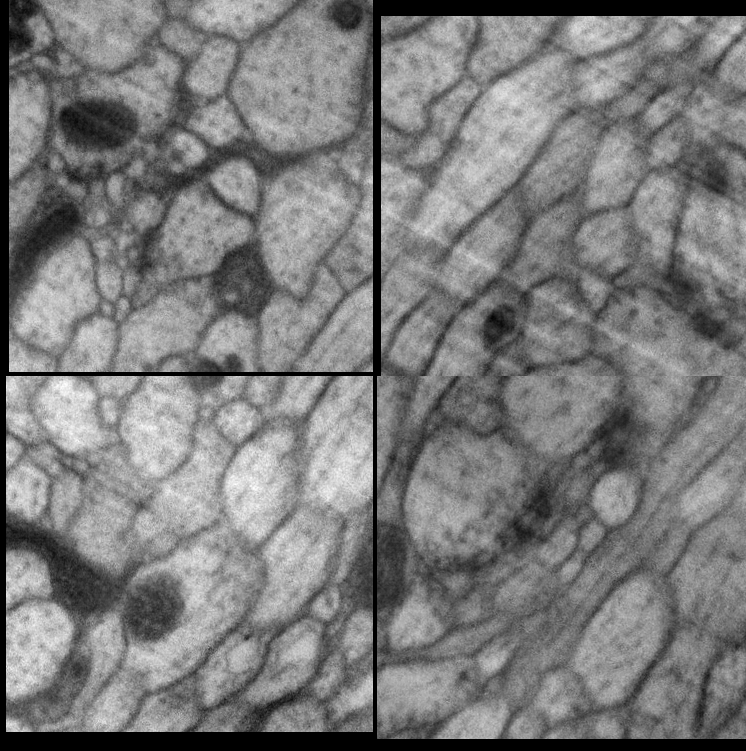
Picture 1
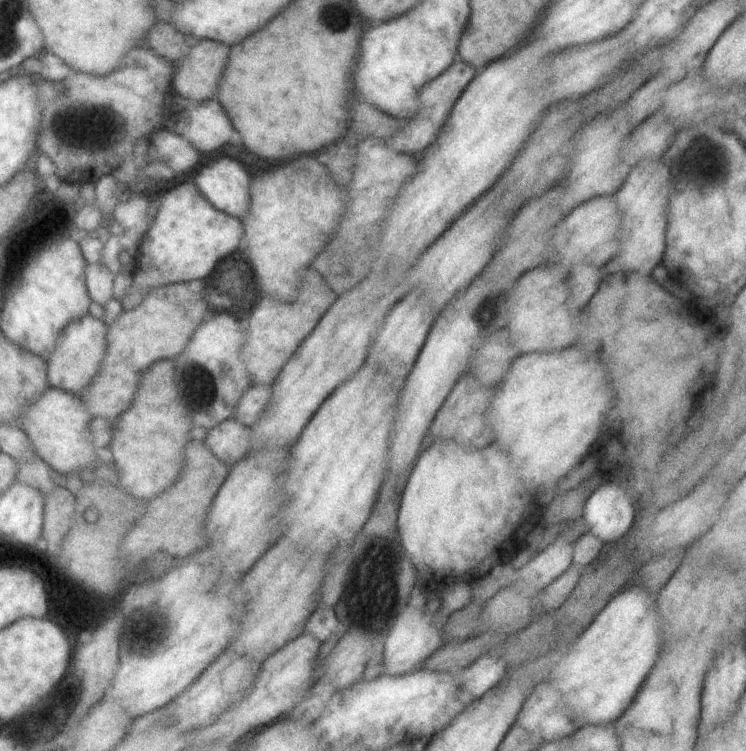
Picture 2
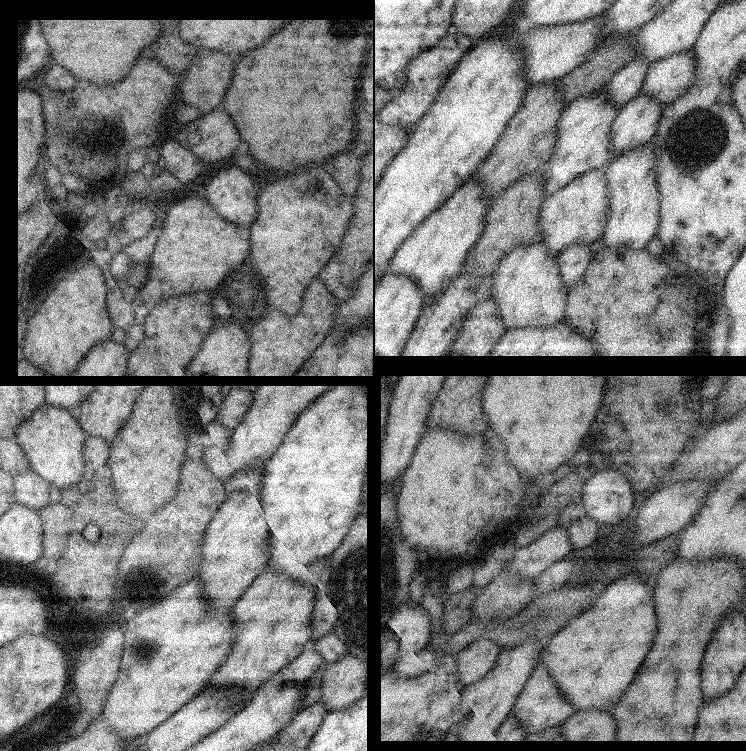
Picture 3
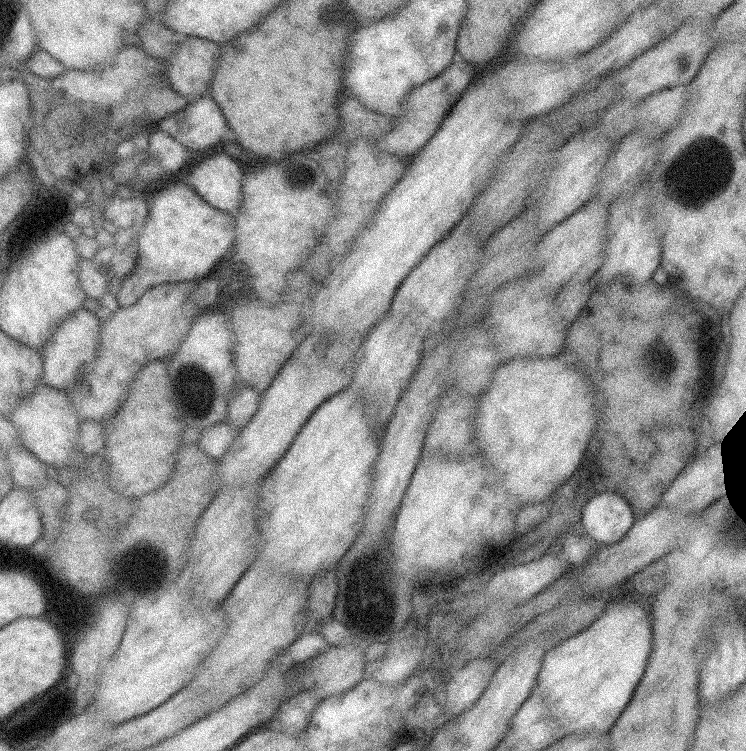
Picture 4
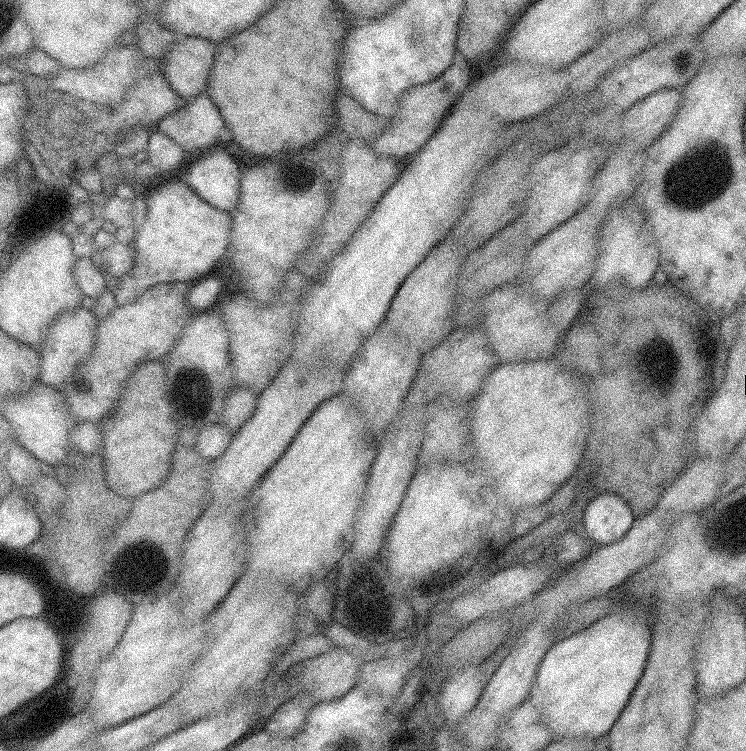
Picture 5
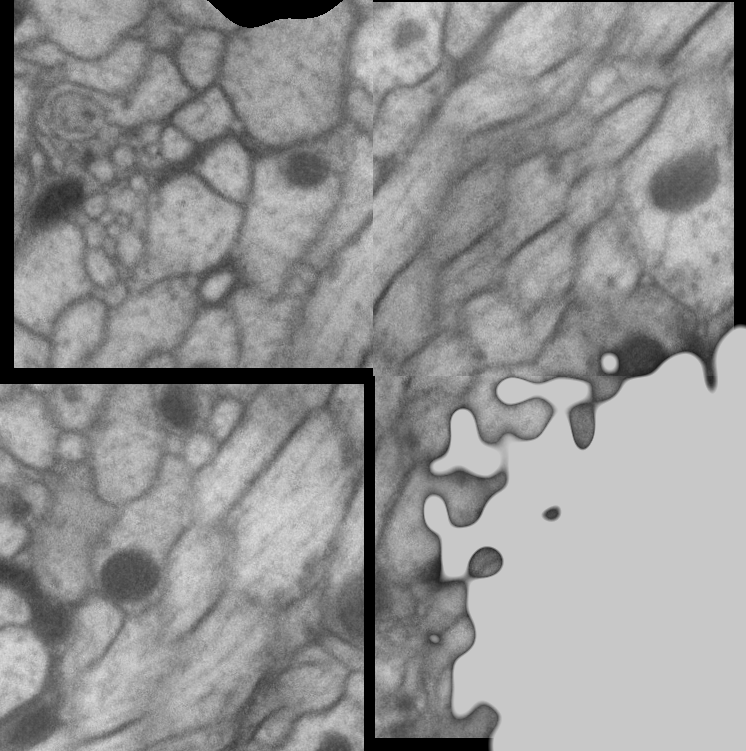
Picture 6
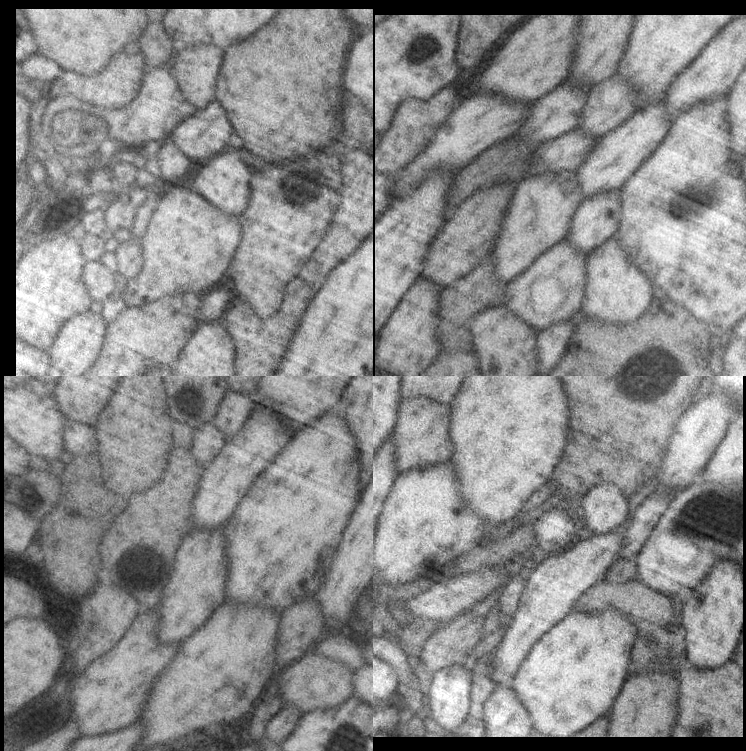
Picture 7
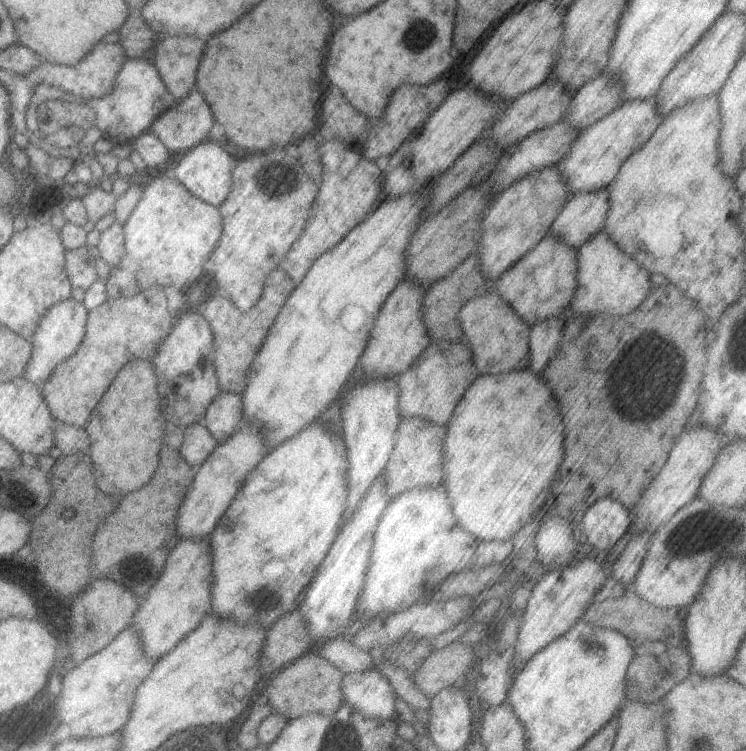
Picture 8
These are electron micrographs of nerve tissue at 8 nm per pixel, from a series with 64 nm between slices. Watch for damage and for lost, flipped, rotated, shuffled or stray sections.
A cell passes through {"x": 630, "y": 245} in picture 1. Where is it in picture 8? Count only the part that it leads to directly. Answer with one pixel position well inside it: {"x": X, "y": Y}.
{"x": 541, "y": 285}

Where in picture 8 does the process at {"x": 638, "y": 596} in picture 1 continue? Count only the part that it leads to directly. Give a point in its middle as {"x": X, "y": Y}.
{"x": 563, "y": 695}

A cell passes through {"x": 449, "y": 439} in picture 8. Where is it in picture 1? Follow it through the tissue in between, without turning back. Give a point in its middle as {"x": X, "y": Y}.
{"x": 560, "y": 394}

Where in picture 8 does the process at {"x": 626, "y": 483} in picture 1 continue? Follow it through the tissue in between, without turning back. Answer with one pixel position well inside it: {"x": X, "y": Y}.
{"x": 606, "y": 521}

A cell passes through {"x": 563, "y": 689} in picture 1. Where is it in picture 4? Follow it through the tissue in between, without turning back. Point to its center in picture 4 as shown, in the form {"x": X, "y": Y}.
{"x": 532, "y": 730}

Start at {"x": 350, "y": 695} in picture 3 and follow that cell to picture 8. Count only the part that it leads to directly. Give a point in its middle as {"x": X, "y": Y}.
{"x": 309, "y": 685}

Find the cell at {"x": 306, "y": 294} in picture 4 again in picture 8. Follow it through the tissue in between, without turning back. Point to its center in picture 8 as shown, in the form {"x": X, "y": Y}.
{"x": 238, "y": 334}

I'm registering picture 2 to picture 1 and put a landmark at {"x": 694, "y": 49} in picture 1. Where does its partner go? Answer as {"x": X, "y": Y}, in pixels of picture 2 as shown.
{"x": 687, "y": 34}

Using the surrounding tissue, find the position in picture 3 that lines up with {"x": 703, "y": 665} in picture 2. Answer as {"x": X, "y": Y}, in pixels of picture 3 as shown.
{"x": 704, "y": 647}

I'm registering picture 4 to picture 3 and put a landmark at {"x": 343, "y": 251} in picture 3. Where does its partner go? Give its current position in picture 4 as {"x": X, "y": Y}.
{"x": 332, "y": 240}

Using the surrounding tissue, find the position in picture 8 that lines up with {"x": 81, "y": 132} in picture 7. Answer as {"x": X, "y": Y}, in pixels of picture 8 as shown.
{"x": 66, "y": 123}

